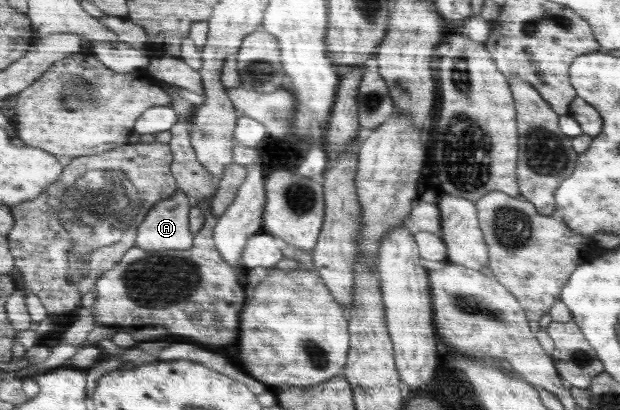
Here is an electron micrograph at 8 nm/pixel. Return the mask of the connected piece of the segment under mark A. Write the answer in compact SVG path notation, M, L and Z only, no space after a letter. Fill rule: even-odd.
M177 190L168 199L156 202L139 227L136 247L146 251L188 250L192 247L192 231L188 230L188 198L184 192Z

